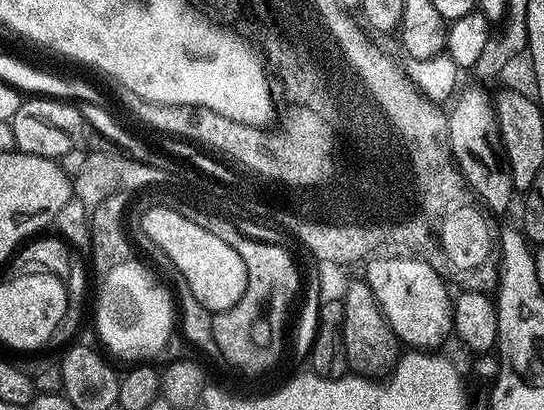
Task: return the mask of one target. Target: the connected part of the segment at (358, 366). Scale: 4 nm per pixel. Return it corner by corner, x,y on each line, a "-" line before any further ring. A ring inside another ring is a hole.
367,282
349,283
344,301
344,345
348,355
348,367
355,375
379,381
387,377
396,367
402,355
402,345
396,339
394,330
386,322

